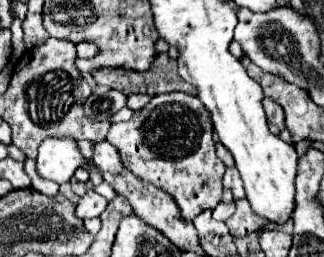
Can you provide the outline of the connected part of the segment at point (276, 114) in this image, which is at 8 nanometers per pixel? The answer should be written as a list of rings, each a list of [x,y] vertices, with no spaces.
[[[264,97],[262,105],[264,105],[264,111],[266,111],[268,121],[272,121],[278,129],[284,129],[284,111],[282,111],[282,107],[276,101],[268,99],[268,97]]]

